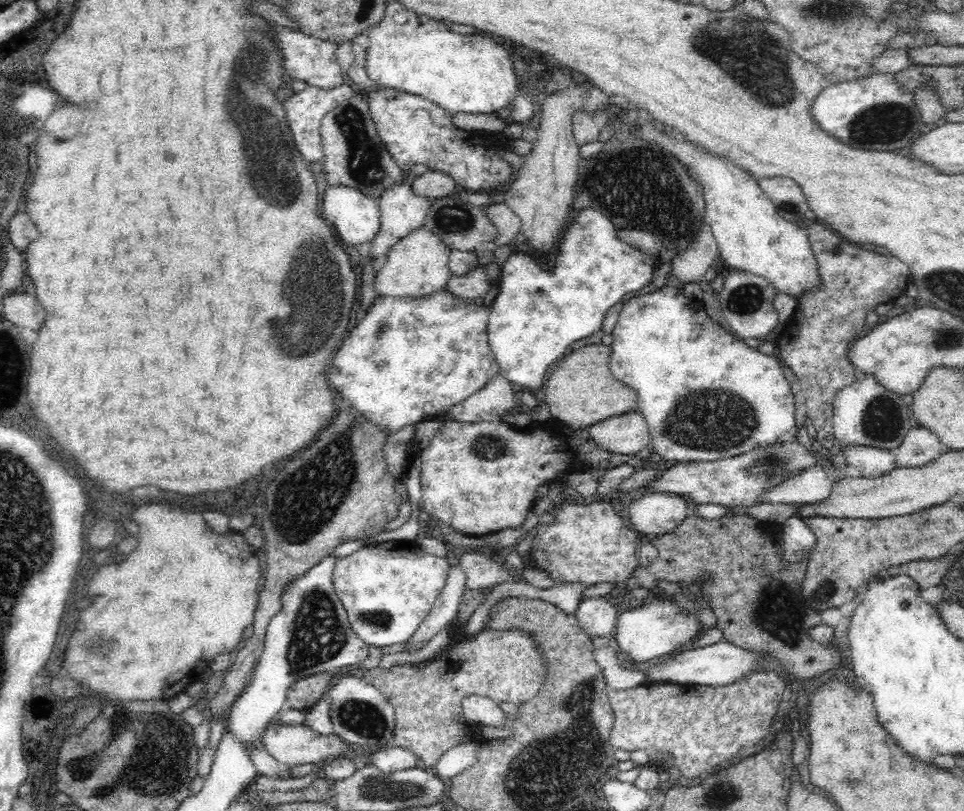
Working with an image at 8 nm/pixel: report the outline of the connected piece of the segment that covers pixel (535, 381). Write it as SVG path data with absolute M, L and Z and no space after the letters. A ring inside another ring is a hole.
M585 208L574 215L574 222L572 222L570 228L566 230L566 234L564 234L564 238L562 238L562 242L560 242L560 246L558 246L558 250L556 250L554 268L548 270L546 263L542 263L542 261L536 260L534 256L528 256L528 254L513 252L512 256L509 256L508 260L506 260L506 263L501 269L498 281L496 282L498 286L498 296L496 296L490 306L486 336L488 337L489 349L494 353L497 366L499 367L499 374L506 378L508 382L512 382L515 387L516 384L520 384L520 386L528 386L528 388L543 388L544 384L542 384L542 382L546 382L546 377L551 371L551 368L569 352L568 348L572 342L582 340L582 338L594 334L596 330L601 328L604 315L608 312L610 306L618 304L624 294L630 295L630 292L640 290L642 286L646 286L648 282L652 280L652 274L654 274L654 269L658 262L650 257L650 255L642 253L642 250L634 249L634 247L631 247L628 243L620 241L617 237L616 230L614 225L612 225L612 221L601 212L593 208Z

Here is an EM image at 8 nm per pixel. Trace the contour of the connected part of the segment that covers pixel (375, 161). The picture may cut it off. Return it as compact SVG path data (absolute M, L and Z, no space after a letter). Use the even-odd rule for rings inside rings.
M354 95L343 100L336 108L325 114L320 125L324 156L323 172L327 178L336 180L346 187L362 191L366 196L379 202L383 192L394 183L402 182L402 170L395 164L394 157L388 153L386 145L375 129L375 122L368 112L366 100Z

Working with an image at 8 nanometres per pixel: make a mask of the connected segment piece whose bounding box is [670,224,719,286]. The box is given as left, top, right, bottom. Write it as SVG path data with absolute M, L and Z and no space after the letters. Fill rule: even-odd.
M704 224L694 241L694 246L672 258L670 274L680 280L684 286L698 284L705 280L705 274L708 268L716 262L718 254L719 248L712 229Z

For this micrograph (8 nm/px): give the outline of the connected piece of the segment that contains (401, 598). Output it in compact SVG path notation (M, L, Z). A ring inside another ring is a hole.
M412 541L374 543L339 558L331 576L354 633L368 646L406 643L432 610L451 562L422 551Z

